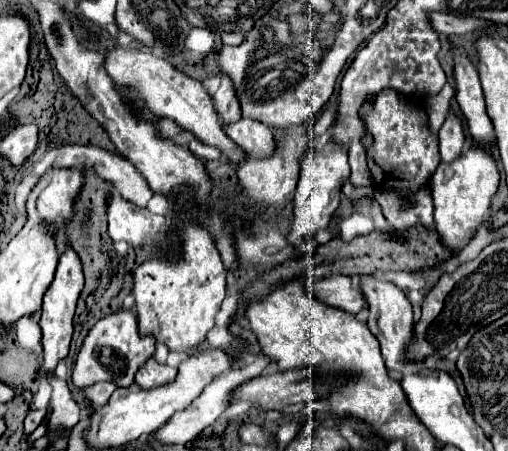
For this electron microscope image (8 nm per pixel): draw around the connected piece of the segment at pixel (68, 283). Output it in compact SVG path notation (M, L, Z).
M67 246L65 254L61 254L61 264L57 264L55 270L55 278L51 282L51 286L47 288L45 296L43 296L43 314L41 314L41 330L43 330L43 366L41 366L41 374L53 374L57 364L67 358L69 352L69 342L73 336L73 318L76 311L77 298L79 292L83 290L83 272L81 272L81 260L79 256Z

